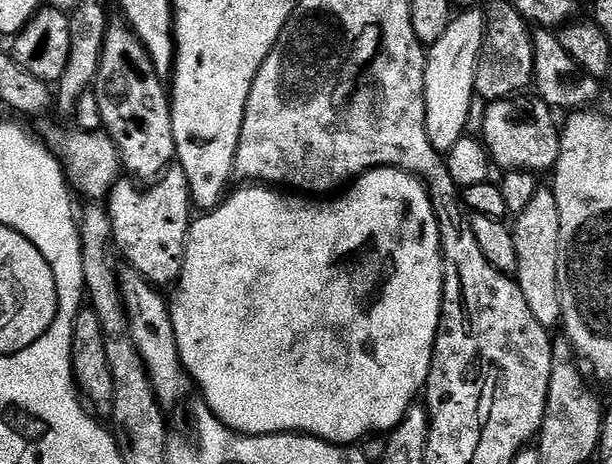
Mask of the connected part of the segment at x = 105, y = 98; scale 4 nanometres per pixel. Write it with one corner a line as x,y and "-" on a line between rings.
112,25
107,28
107,40
101,53
99,73
100,76
93,88
93,94
97,97
97,109
101,113
103,122
102,130
106,131
117,145
122,170
140,184
154,184
163,172
176,162
171,97
164,80
157,73
153,61
149,57
149,53
132,34
130,27

